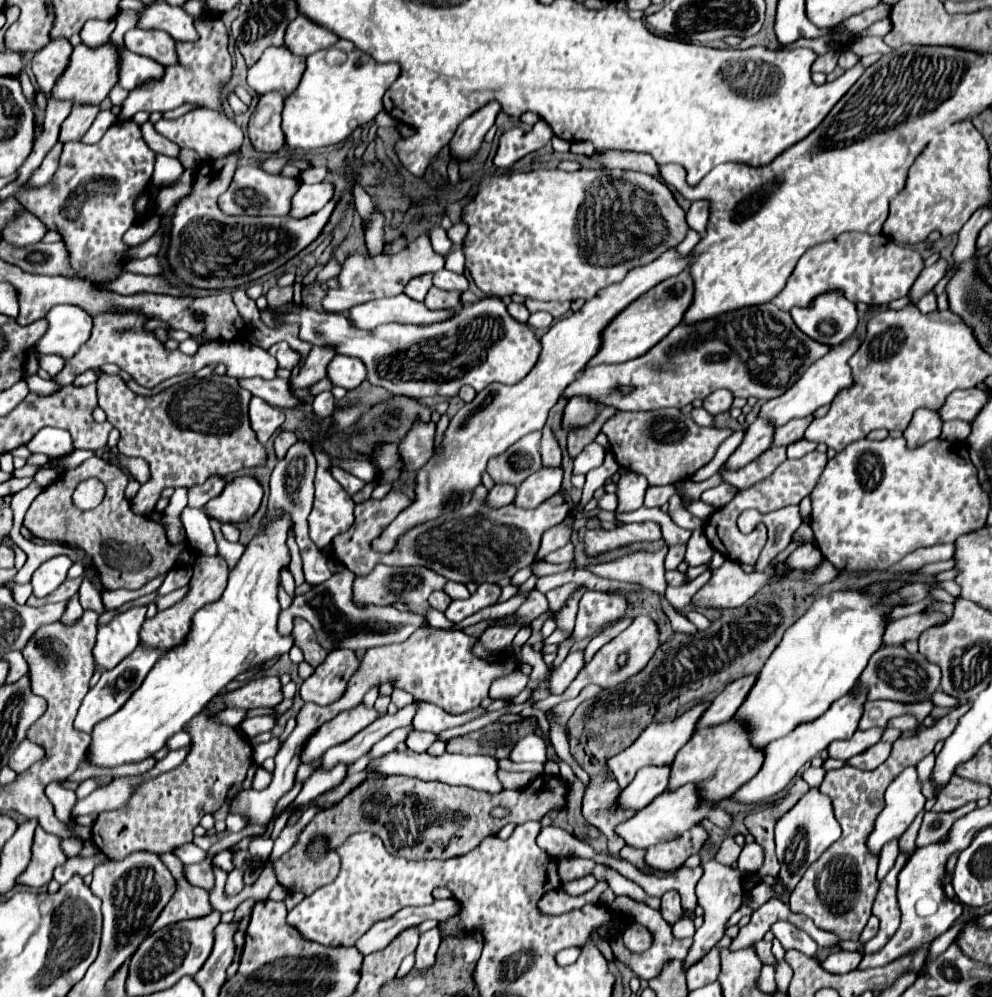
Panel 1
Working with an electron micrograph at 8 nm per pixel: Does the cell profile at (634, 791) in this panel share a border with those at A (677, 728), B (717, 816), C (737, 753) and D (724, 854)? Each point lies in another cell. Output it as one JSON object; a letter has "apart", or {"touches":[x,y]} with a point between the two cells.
{"A":{"touches":[642,768]},"B":{"touches":[650,802]},"C":{"touches":[668,778]},"D":"apart"}

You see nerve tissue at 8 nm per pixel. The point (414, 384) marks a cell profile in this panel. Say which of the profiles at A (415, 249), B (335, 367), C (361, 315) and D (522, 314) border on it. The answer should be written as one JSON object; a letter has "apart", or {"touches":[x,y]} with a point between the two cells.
{"A":{"touches":[335,311]},"B":{"touches":[356,357]},"C":{"touches":[399,323]},"D":{"touches":[513,317]}}

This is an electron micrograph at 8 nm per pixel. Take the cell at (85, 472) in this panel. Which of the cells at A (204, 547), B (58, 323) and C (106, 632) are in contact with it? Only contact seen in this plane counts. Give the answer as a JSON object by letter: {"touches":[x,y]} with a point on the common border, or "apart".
{"A":{"touches":[187,541]},"B":"apart","C":"apart"}

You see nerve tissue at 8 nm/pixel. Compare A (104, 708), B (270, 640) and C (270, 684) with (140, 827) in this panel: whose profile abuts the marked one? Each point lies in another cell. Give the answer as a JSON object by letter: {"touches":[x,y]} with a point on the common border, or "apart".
{"A":"apart","B":{"touches":[191,719]},"C":{"touches":[222,700]}}

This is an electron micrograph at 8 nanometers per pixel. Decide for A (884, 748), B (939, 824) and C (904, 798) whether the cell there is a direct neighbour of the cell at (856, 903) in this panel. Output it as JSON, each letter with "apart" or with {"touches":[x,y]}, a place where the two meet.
{"A":{"touches":[876,766]},"B":"apart","C":{"touches":[880,810]}}

